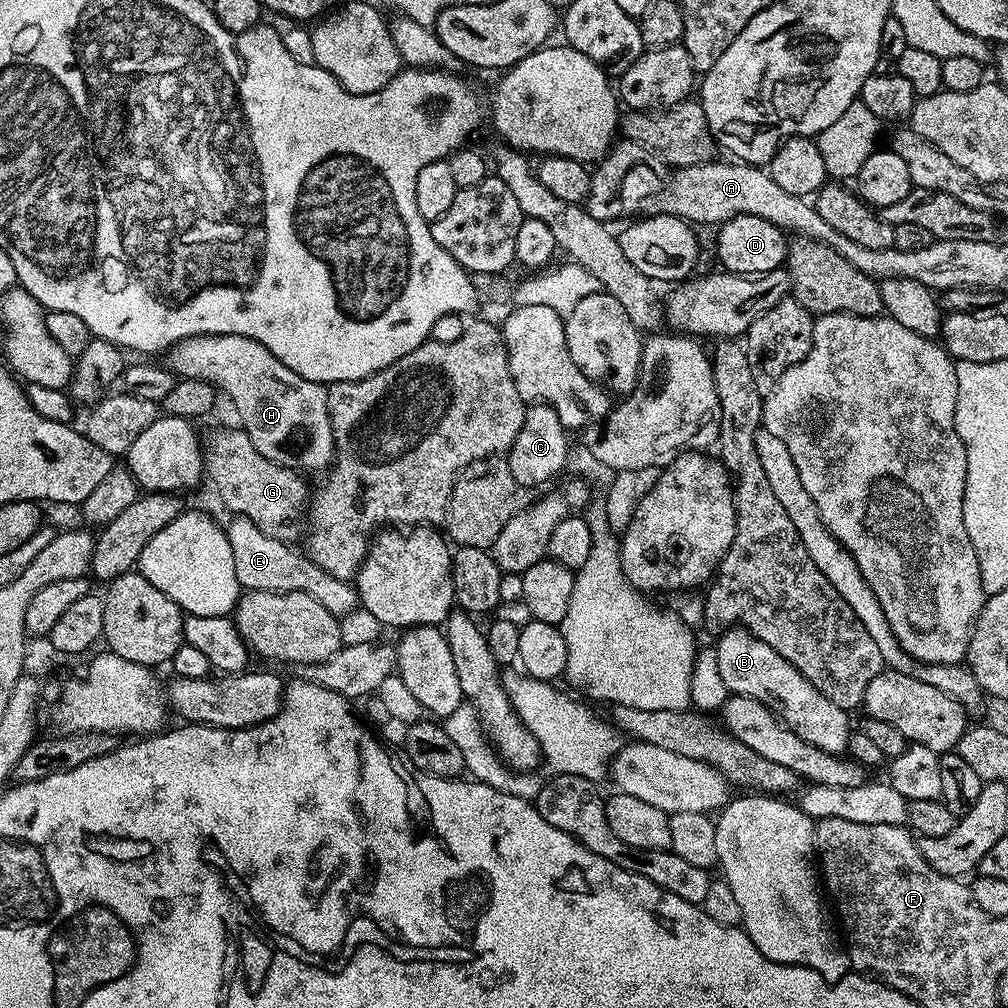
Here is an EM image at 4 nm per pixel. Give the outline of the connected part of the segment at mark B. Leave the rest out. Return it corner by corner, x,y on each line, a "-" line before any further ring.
732,626
721,631
720,634
720,641
715,641
714,647
718,654
718,667
731,695
754,698
762,702
792,728
794,734
798,734
798,738
810,742
810,746
818,746
818,750
837,754
847,753
850,725
848,725
849,713
846,709
842,706
834,706
834,702
830,702
830,698
826,698
826,694
822,694
822,690
814,686
814,682
807,680
797,668
790,666
790,662
786,662
786,658
782,658
782,654
778,654
778,650
766,646
766,642
759,640
748,629

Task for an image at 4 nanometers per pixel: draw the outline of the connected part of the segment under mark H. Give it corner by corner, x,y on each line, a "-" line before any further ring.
242,334
191,336
167,349
166,367
173,377
182,380
210,382
228,395
236,407
239,427
254,442
262,458
301,473
323,473
336,455
332,419
328,413
328,390
325,385
310,382
282,366
262,342

